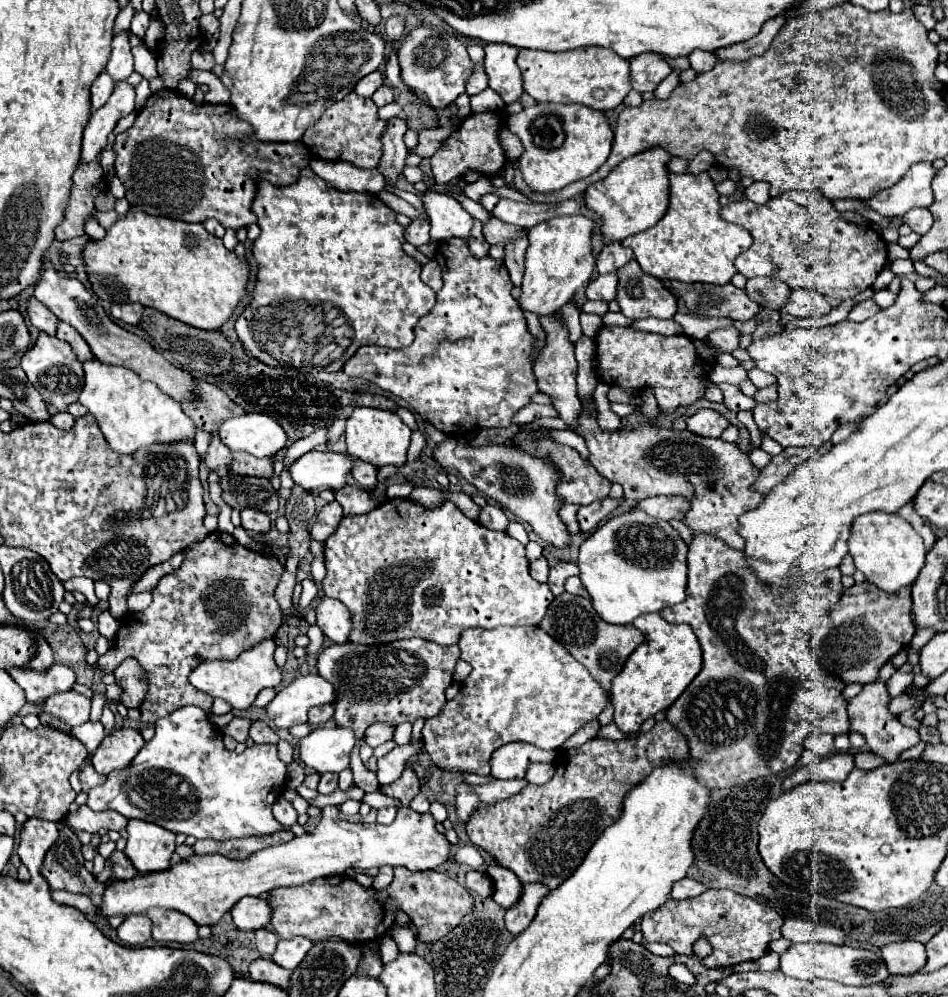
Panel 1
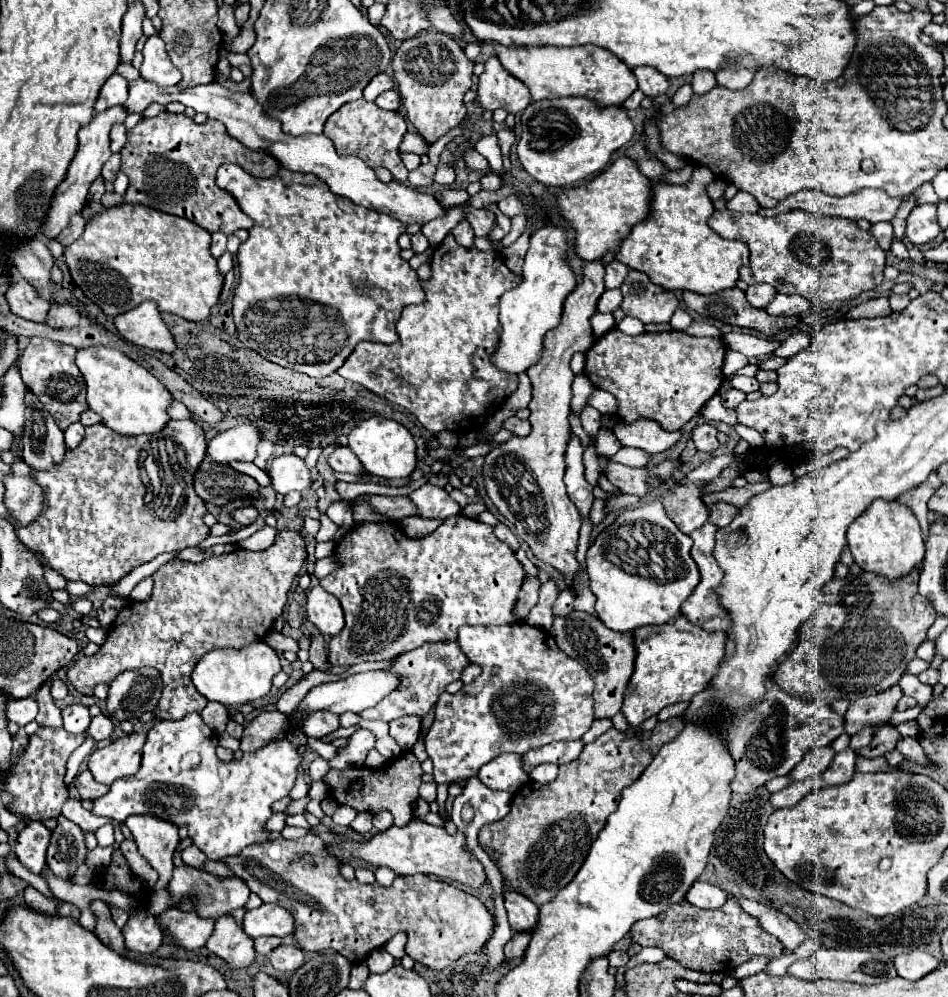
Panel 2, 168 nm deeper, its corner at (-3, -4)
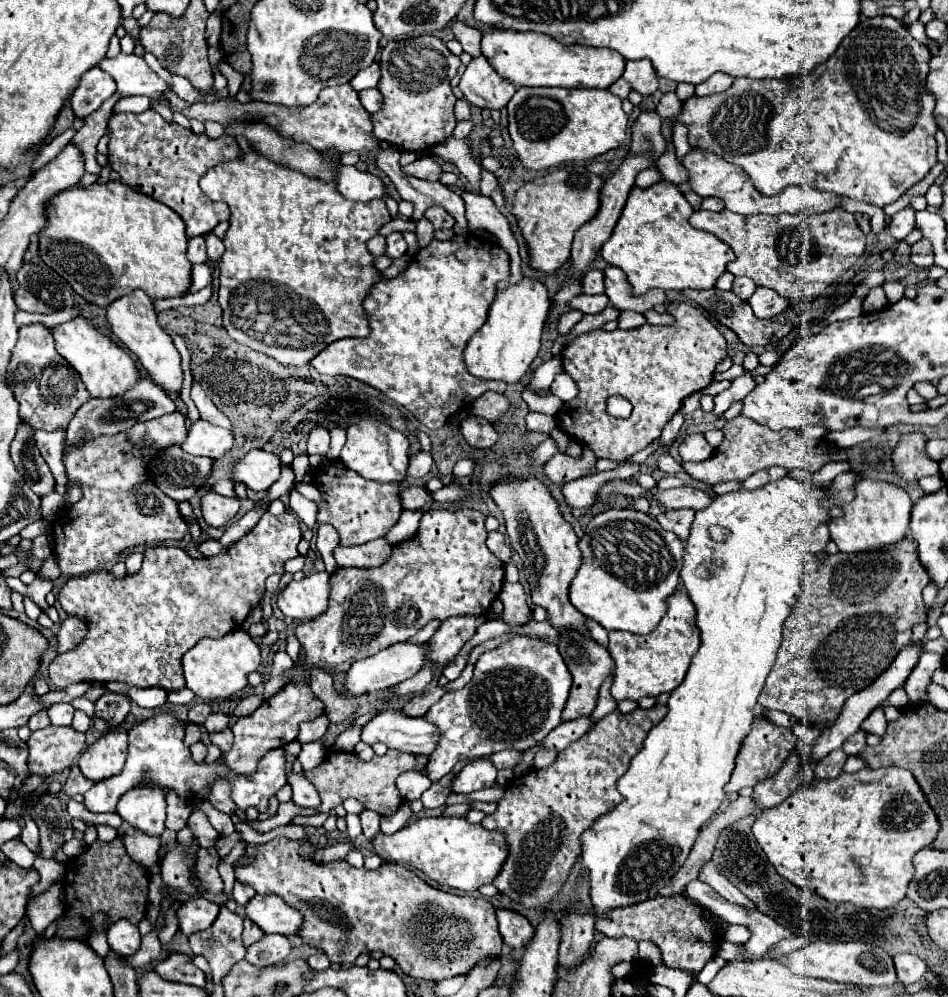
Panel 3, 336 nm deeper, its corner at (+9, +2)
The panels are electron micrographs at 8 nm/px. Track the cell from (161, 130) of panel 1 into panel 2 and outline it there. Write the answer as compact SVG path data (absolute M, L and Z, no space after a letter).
M163 112L155 118L143 118L135 124L133 130L127 132L127 142L121 148L121 170L129 176L129 188L125 192L125 200L131 204L145 204L149 208L155 208L155 210L161 210L167 214L183 216L183 218L195 222L197 226L205 228L207 232L233 234L239 228L249 230L253 226L253 220L241 212L241 208L237 206L237 202L231 194L223 192L215 184L217 168L225 162L239 164L251 176L263 176L263 178L269 178L271 174L275 174L279 170L279 164L275 158L271 158L265 152L249 150L239 140L231 138L221 122L207 120L205 124L195 124L193 118L187 118L185 114L171 114L171 112Z

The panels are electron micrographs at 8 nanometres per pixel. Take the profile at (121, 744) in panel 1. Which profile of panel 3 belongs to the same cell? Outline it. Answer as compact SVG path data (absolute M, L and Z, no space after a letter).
M109 730L79 756L77 766L85 778L99 782L107 776L119 774L125 766L125 758L127 730Z

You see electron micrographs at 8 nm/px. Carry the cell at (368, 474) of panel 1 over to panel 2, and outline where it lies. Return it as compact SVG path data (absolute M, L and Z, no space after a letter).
M337 446L329 458L327 458L329 466L335 470L335 472L349 472L349 474L359 474L363 470L361 462L357 460L357 456L351 452L349 446Z

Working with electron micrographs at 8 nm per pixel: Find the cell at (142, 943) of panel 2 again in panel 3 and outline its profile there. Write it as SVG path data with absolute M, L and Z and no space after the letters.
M121 918L109 926L107 940L111 950L119 952L121 956L133 956L141 946L141 934L135 924Z

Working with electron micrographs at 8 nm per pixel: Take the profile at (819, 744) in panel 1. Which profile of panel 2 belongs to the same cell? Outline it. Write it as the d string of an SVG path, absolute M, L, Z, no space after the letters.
M823 746L823 748L813 748L803 756L803 762L799 762L799 766L795 766L795 770L791 770L791 780L807 780L807 778L817 778L819 774L823 774L823 770L827 770L827 766L831 764L835 752L831 746Z

